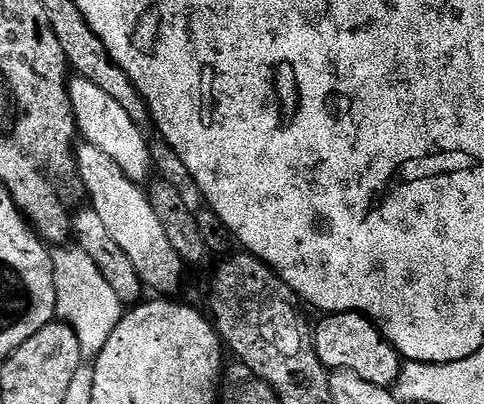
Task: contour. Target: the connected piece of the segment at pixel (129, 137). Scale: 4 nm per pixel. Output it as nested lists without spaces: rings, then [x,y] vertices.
[[[73,76],[68,82],[68,94],[79,136],[87,144],[98,147],[98,151],[110,155],[110,159],[114,159],[114,163],[122,167],[122,171],[131,181],[147,182],[153,174],[151,175],[152,153],[148,150],[147,139],[144,138],[147,137],[145,130],[139,129],[134,119],[126,115],[126,110],[113,97],[106,95],[106,91],[101,91],[96,84],[90,83],[90,79]]]

